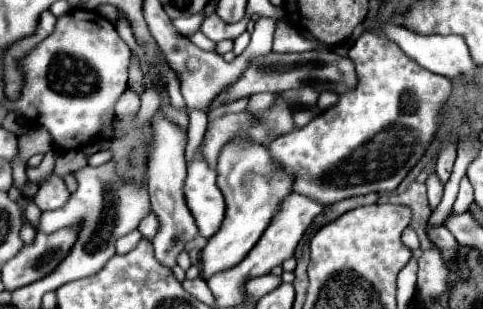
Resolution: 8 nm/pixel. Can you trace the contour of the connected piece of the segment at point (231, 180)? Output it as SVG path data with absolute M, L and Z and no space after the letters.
M240 139L222 147L216 171L218 187L226 199L226 219L220 231L208 239L208 245L202 249L204 279L222 269L238 265L272 223L274 215L280 211L282 201L292 193L294 175L280 167L280 163L274 161L268 153L270 151L266 147L244 145Z

